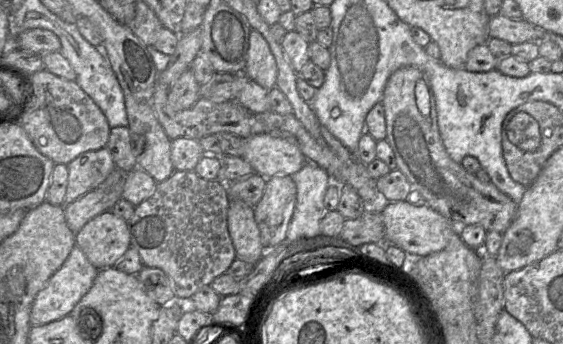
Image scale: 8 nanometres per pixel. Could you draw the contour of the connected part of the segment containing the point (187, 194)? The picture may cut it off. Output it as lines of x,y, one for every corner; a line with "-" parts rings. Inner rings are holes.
174,171
165,181
156,184
153,194
135,207
128,221
131,246
137,249
144,266
163,270
173,282
177,301
186,303
202,287
226,273
236,258
228,232
227,213
229,207
227,185
220,180
206,180
194,171

